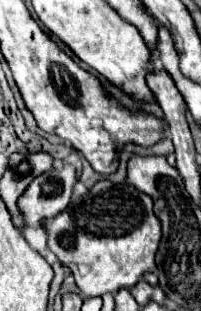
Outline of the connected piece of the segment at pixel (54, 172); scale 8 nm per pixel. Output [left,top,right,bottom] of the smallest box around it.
[19,164,77,228]

